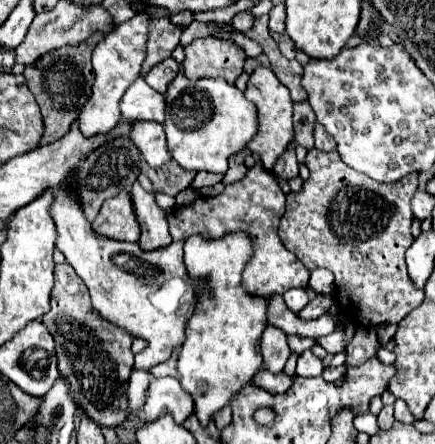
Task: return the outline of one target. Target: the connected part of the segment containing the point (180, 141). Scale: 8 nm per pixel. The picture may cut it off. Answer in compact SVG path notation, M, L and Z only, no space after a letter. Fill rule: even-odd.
M177 74L173 84L169 84L165 92L165 134L167 134L167 148L171 158L181 164L185 170L193 172L227 172L229 156L237 154L257 132L257 110L251 102L245 100L243 92L235 86L227 84L223 78L203 78L203 80L187 80L185 76Z

